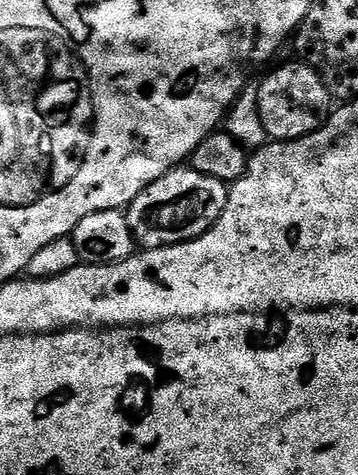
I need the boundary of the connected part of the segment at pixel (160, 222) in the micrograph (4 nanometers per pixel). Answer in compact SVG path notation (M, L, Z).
M188 165L167 171L128 204L126 214L132 235L144 249L169 247L198 239L222 217L228 204L229 190L229 184L193 171Z

